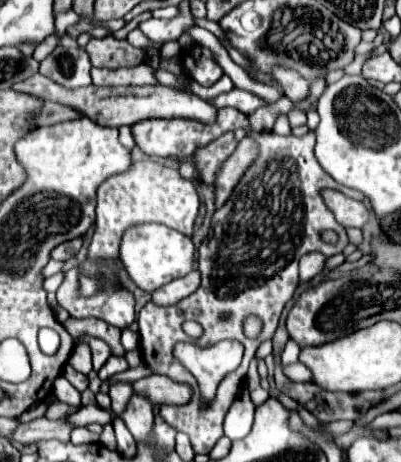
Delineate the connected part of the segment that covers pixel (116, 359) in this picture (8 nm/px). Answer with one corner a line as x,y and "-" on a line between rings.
111,356
97,374
99,374
101,380
107,380
109,376
113,376
113,374
117,374
117,372
123,372
123,370
127,370
127,368
129,368
129,366
127,366
127,362
125,362
123,356

